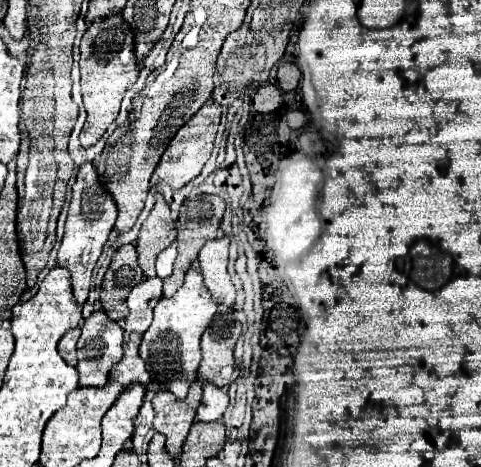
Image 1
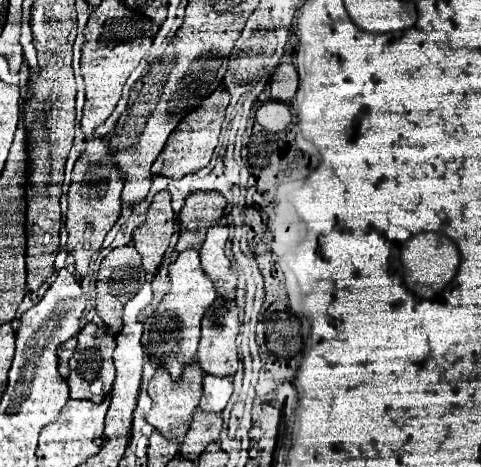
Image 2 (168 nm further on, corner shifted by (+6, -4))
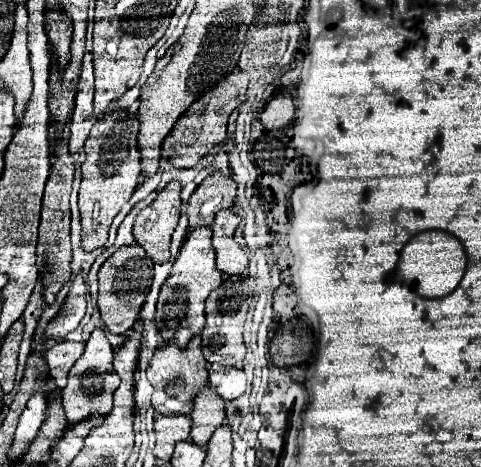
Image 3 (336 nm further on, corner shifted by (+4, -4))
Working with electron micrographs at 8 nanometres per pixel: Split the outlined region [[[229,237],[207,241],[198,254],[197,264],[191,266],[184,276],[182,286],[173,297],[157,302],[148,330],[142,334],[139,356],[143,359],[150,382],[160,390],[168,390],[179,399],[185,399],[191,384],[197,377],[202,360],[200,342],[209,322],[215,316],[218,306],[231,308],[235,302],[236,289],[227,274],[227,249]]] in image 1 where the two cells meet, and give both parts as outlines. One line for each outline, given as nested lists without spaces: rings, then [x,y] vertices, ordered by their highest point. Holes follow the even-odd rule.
[[[222,235],[219,239],[207,241],[198,254],[197,265],[203,277],[205,288],[218,306],[231,308],[235,302],[236,289],[227,274],[227,249],[229,237]]]
[[[197,264],[191,266],[184,276],[182,286],[173,297],[157,302],[153,319],[148,330],[142,334],[139,356],[143,359],[150,382],[160,390],[168,390],[179,399],[185,399],[191,384],[197,377],[197,369],[202,360],[200,342],[209,322],[215,316],[218,305],[211,300],[205,288],[203,277]]]

